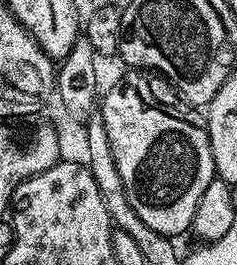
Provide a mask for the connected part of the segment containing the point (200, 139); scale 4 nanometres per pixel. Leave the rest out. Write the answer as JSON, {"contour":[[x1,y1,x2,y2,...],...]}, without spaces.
{"contour":[[138,70,129,74,131,76,116,81,107,92,105,89,100,100,100,115,108,130,112,158,116,162,116,170,120,170,120,182,124,182,128,202,132,202,132,210,136,210,137,216,151,230,178,238,181,232,191,231,190,223,196,214,196,206,200,203,200,194,204,194,208,182,216,179,212,146,206,133,206,118,201,111,190,106,169,108,164,101,158,100,150,85,149,75]]}

